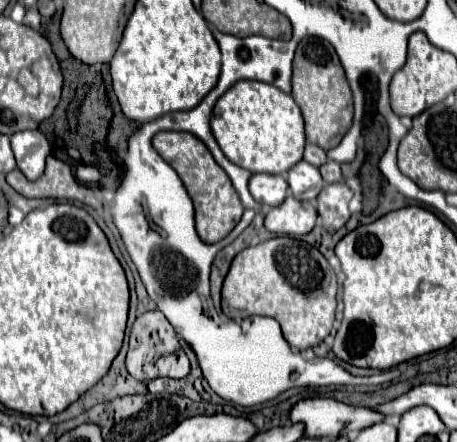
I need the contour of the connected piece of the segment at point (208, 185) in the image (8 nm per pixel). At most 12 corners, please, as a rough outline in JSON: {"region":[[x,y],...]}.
{"region":[[159,131],[155,151],[177,171],[205,243],[221,241],[243,205],[191,133]]}

